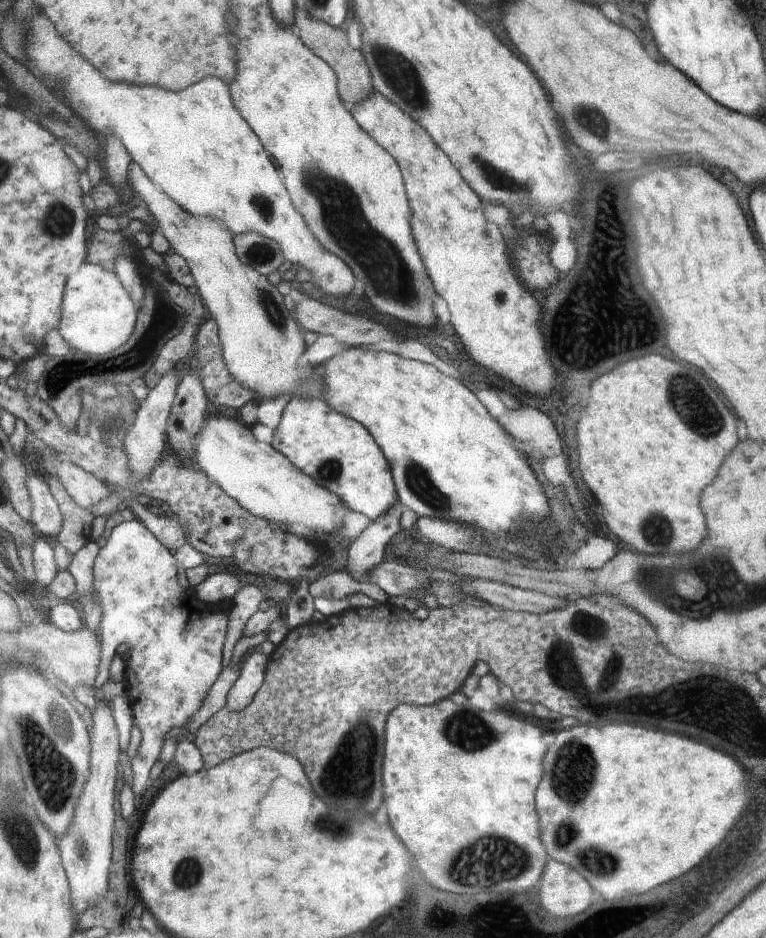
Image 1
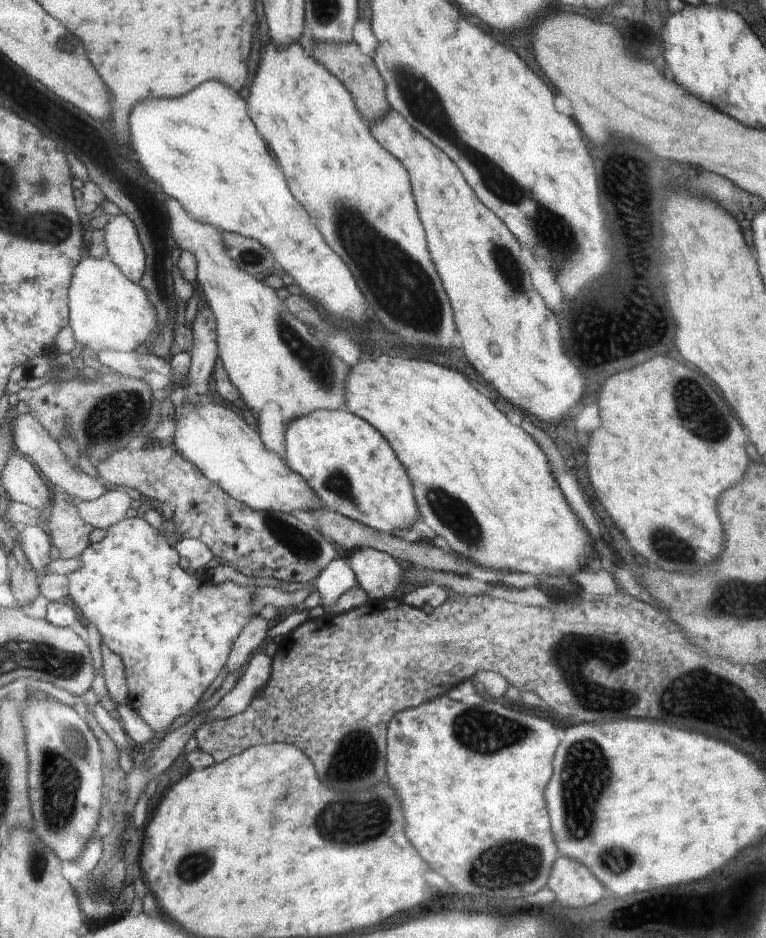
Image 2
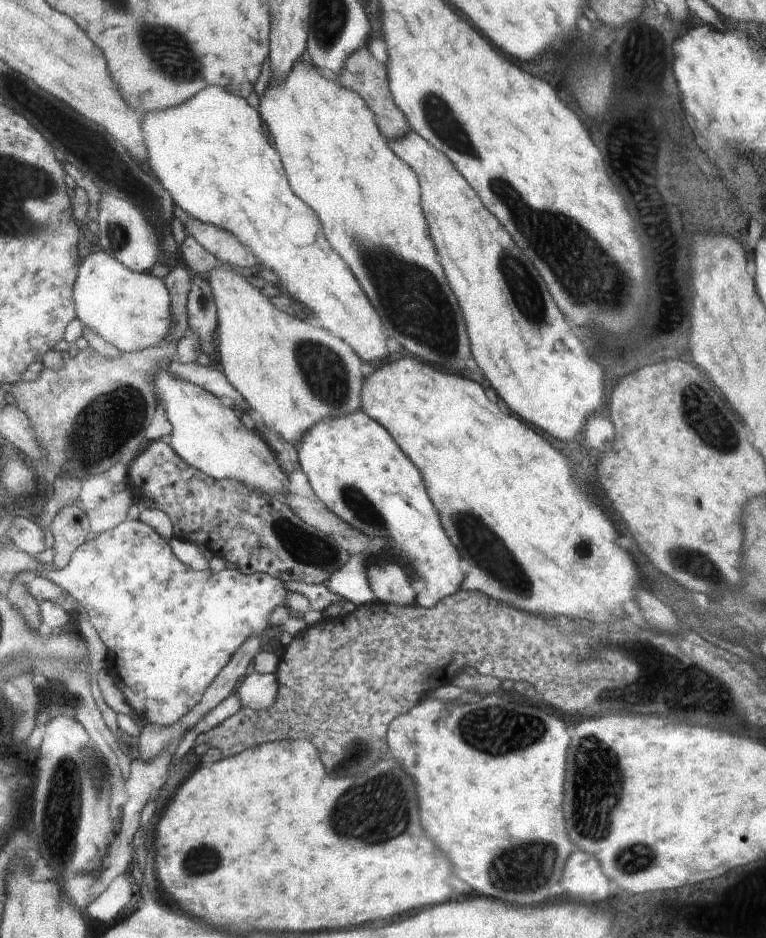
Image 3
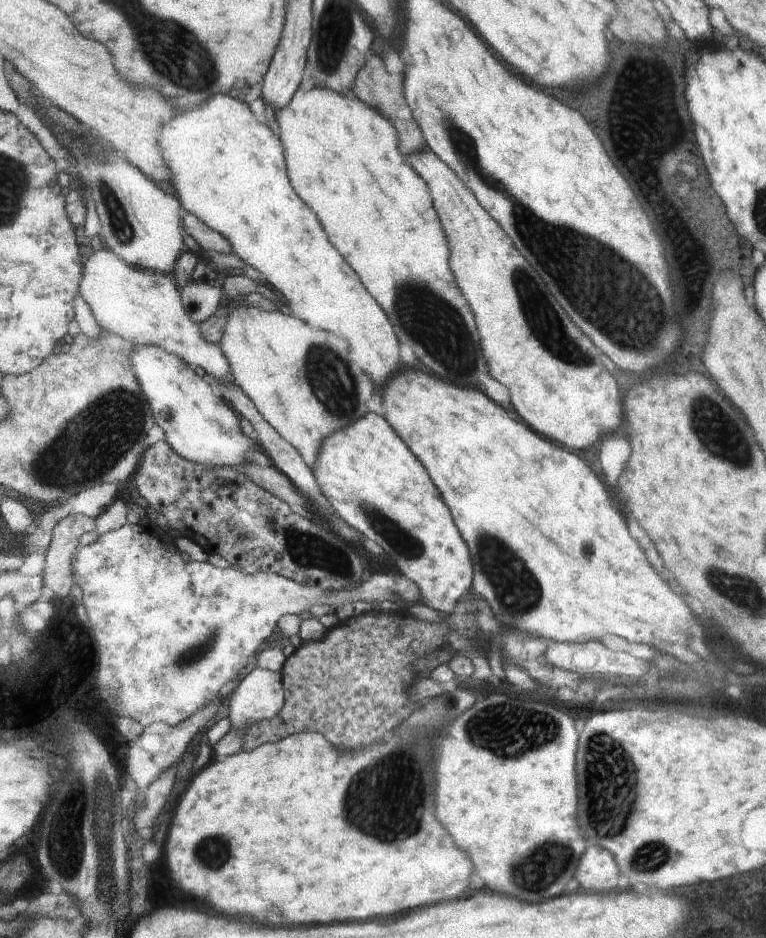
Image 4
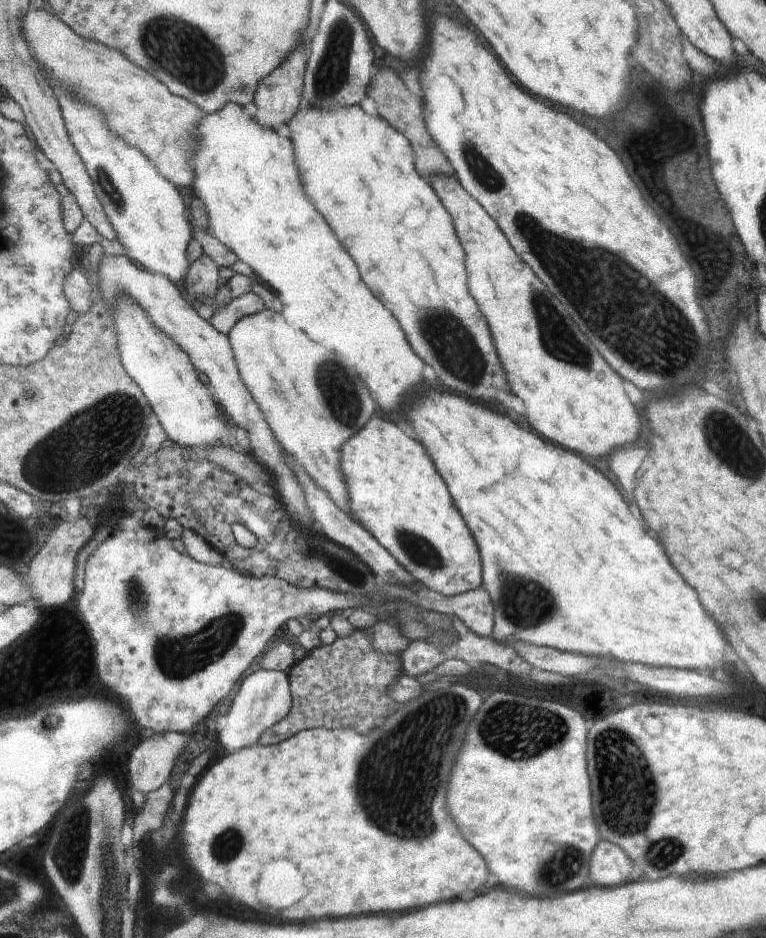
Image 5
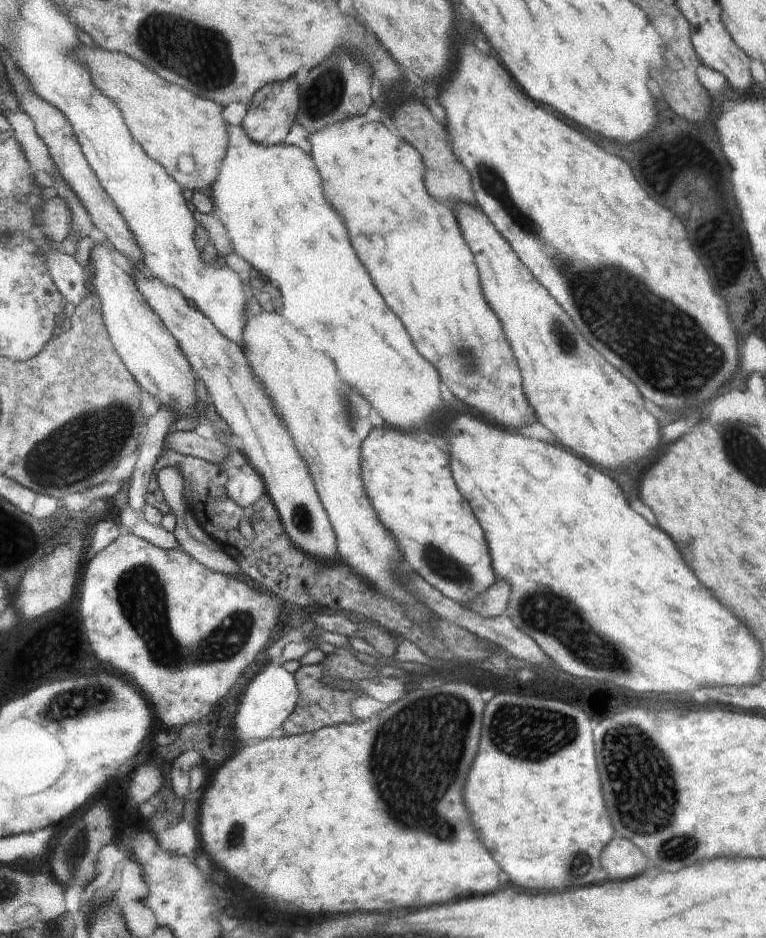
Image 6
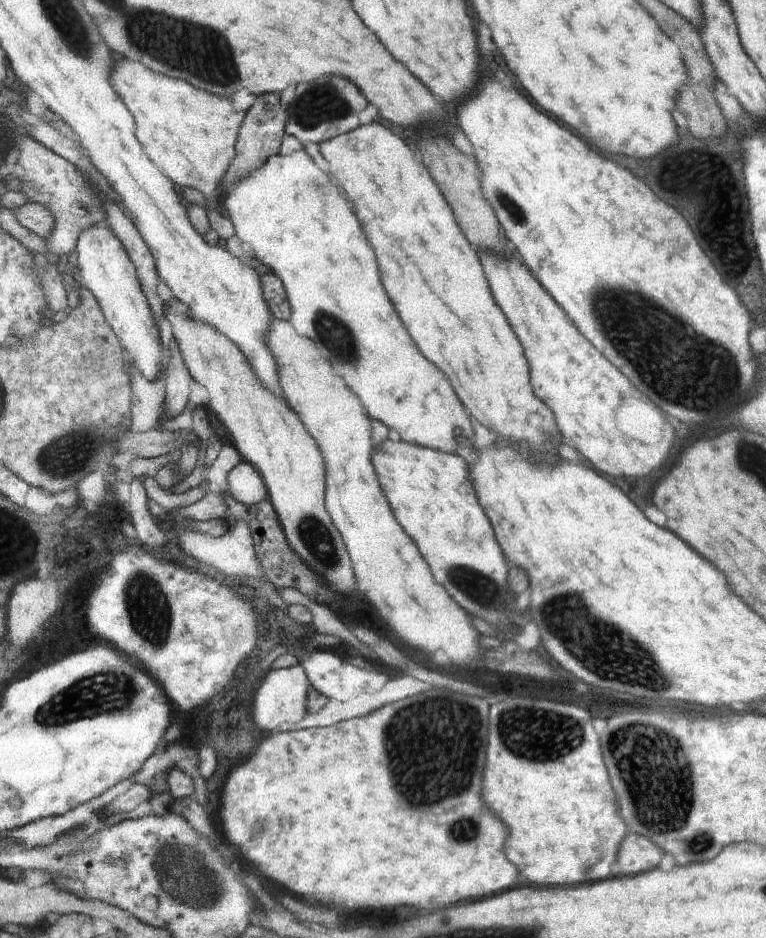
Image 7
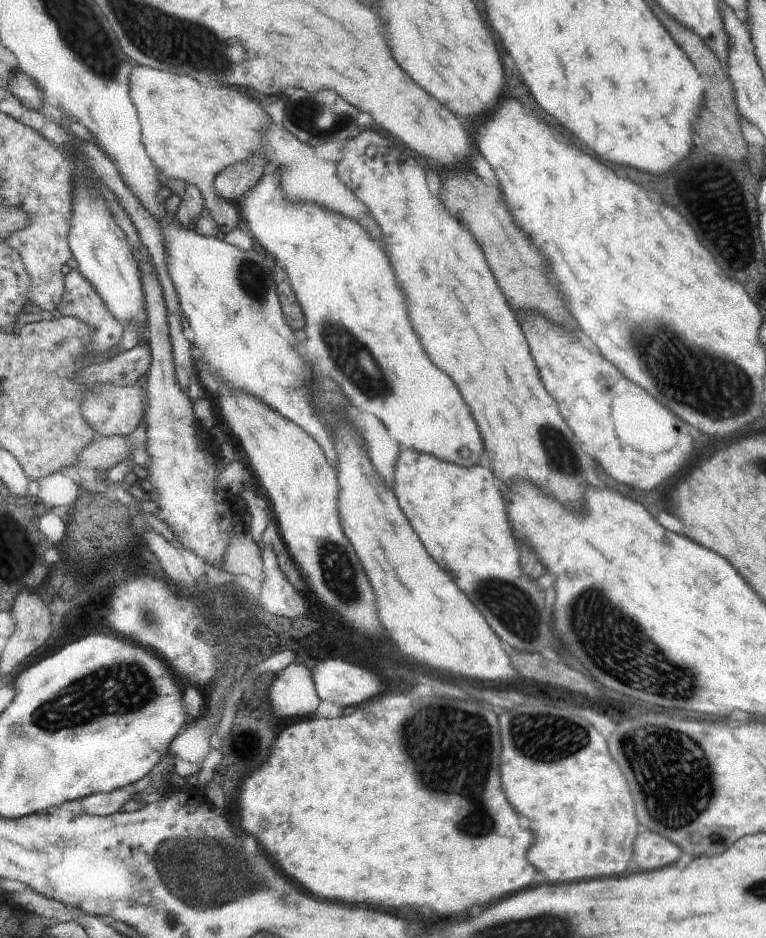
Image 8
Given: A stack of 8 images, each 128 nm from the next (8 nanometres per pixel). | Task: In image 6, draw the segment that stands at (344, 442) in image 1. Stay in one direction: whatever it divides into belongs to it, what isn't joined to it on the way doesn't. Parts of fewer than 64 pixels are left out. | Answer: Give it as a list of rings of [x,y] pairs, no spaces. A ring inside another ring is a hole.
[[[379,422],[374,431],[370,432],[364,444],[362,444],[362,480],[366,485],[367,496],[370,497],[371,504],[378,513],[379,520],[390,530],[391,535],[398,541],[399,552],[404,556],[404,563],[408,568],[417,572],[429,585],[432,585],[437,591],[444,596],[456,601],[460,604],[471,603],[472,599],[478,599],[480,595],[486,594],[497,581],[494,568],[492,566],[491,554],[486,540],[486,534],[482,532],[482,526],[478,518],[474,518],[474,512],[470,508],[469,502],[462,498],[462,494],[458,492],[456,484],[454,484],[454,474],[450,474],[452,470],[448,468],[448,454],[444,454],[435,443],[428,442],[425,436],[417,436],[405,431],[394,428],[387,428]]]

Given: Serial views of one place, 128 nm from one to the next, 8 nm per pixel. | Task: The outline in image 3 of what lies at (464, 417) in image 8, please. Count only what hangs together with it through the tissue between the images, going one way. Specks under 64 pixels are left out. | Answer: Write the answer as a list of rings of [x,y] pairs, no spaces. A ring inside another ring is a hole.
[[[212,85],[199,94],[178,108],[150,112],[143,120],[148,150],[152,152],[150,164],[162,184],[177,204],[196,220],[236,233],[261,260],[262,268],[270,268],[280,278],[278,285],[288,288],[292,298],[308,306],[316,318],[328,318],[336,328],[336,336],[348,340],[353,353],[359,354],[366,364],[381,364],[380,360],[390,354],[381,320],[348,264],[330,248],[318,216],[292,192],[279,152],[274,150],[262,128],[261,116],[248,106],[247,98],[221,86]]]

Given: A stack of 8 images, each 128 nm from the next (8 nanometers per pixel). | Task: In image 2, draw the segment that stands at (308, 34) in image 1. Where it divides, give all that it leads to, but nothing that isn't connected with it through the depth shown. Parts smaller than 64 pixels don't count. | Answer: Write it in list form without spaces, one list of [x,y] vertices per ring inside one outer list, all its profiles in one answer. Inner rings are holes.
[[[352,40],[350,43],[321,43],[312,41],[312,57],[315,57],[320,64],[323,64],[335,77],[348,88],[354,98],[359,112],[368,116],[368,122],[372,124],[376,119],[383,118],[390,111],[390,104],[387,100],[385,82],[377,68],[372,56],[368,56]]]

